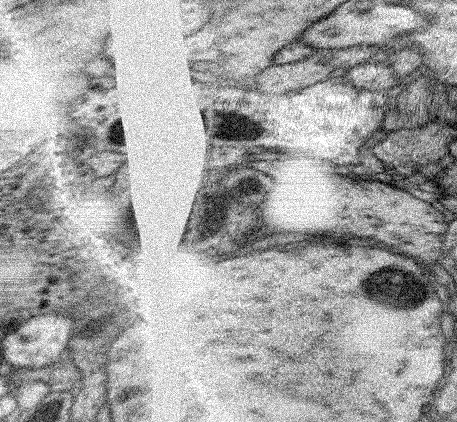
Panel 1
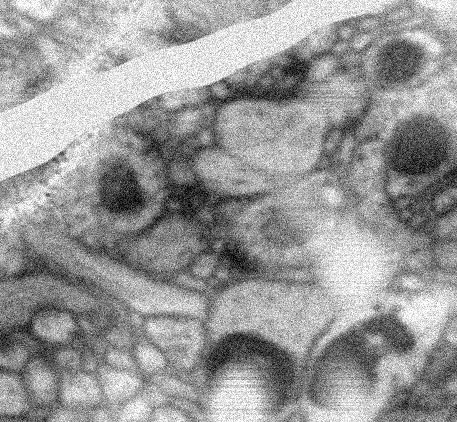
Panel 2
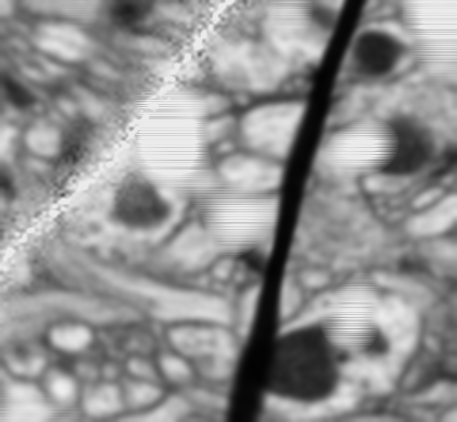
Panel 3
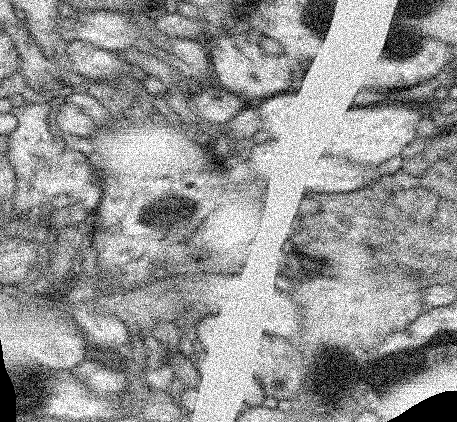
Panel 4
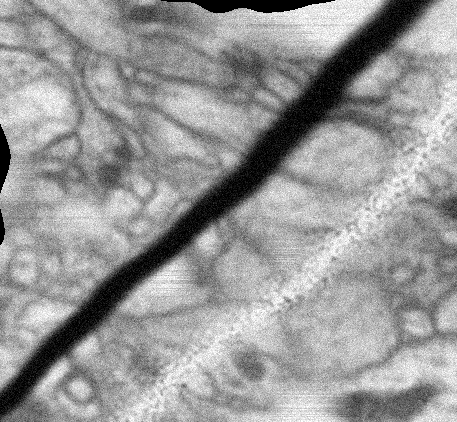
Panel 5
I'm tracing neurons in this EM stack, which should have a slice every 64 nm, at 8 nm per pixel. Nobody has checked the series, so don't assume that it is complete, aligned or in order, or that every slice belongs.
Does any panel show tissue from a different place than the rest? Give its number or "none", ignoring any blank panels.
1

